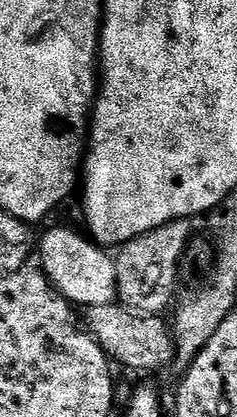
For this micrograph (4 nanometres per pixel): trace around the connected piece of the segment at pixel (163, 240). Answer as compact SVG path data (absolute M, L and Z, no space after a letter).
M188 220L168 221L163 223L163 227L155 227L155 231L147 231L135 239L126 241L116 250L117 296L120 304L158 315L164 314L164 309L169 304L169 308L174 304L181 256L184 255L185 248L189 245L189 236L193 233L189 225L192 224Z

